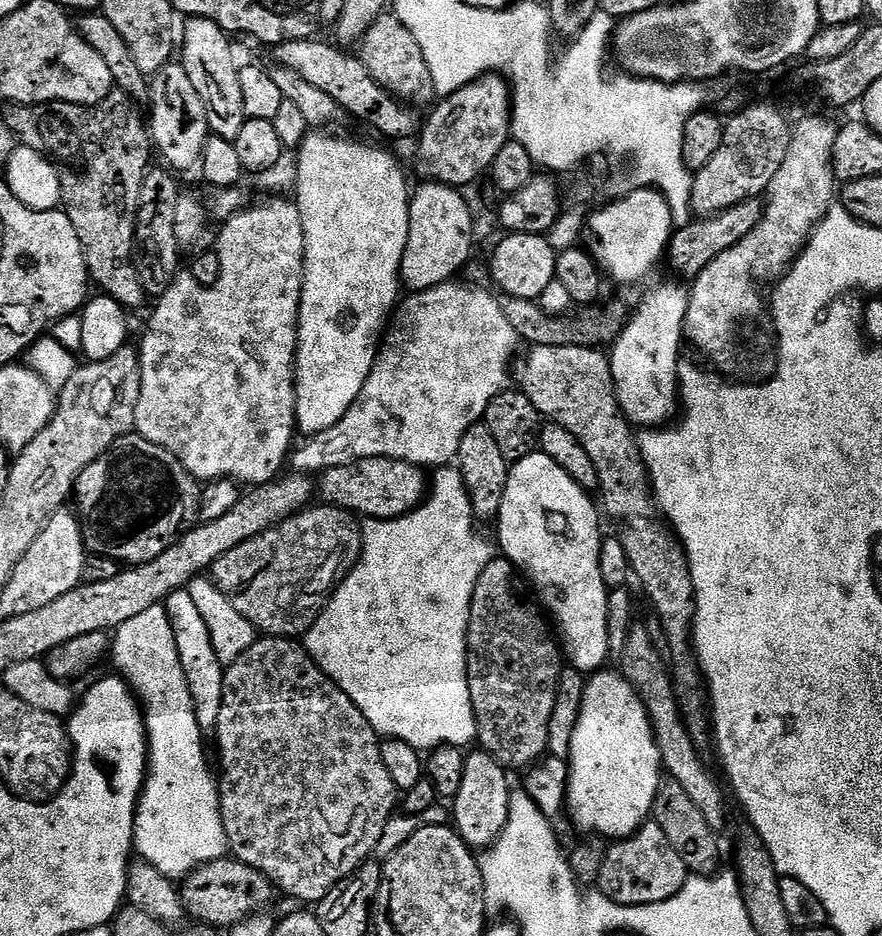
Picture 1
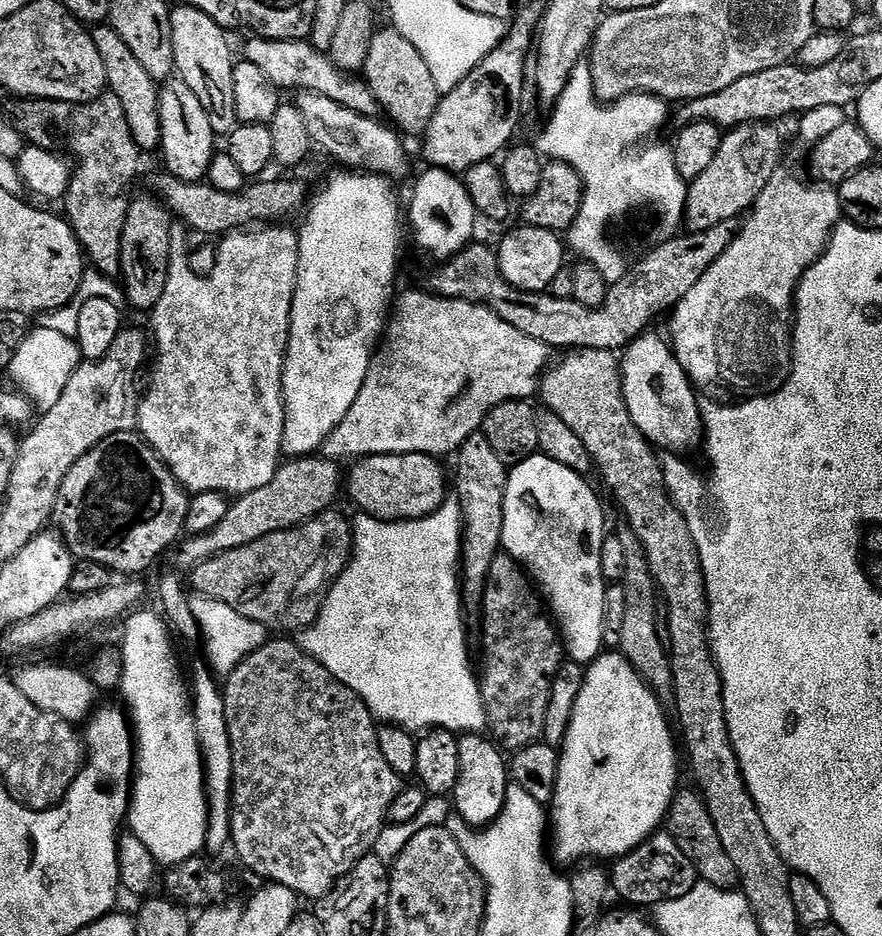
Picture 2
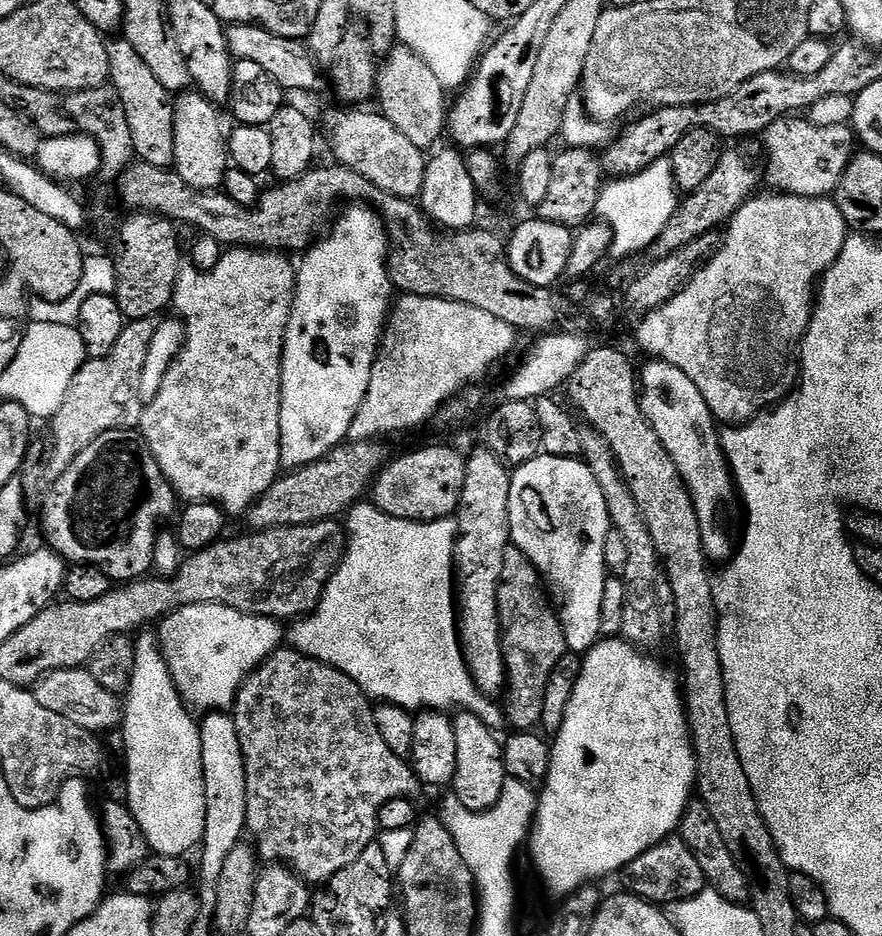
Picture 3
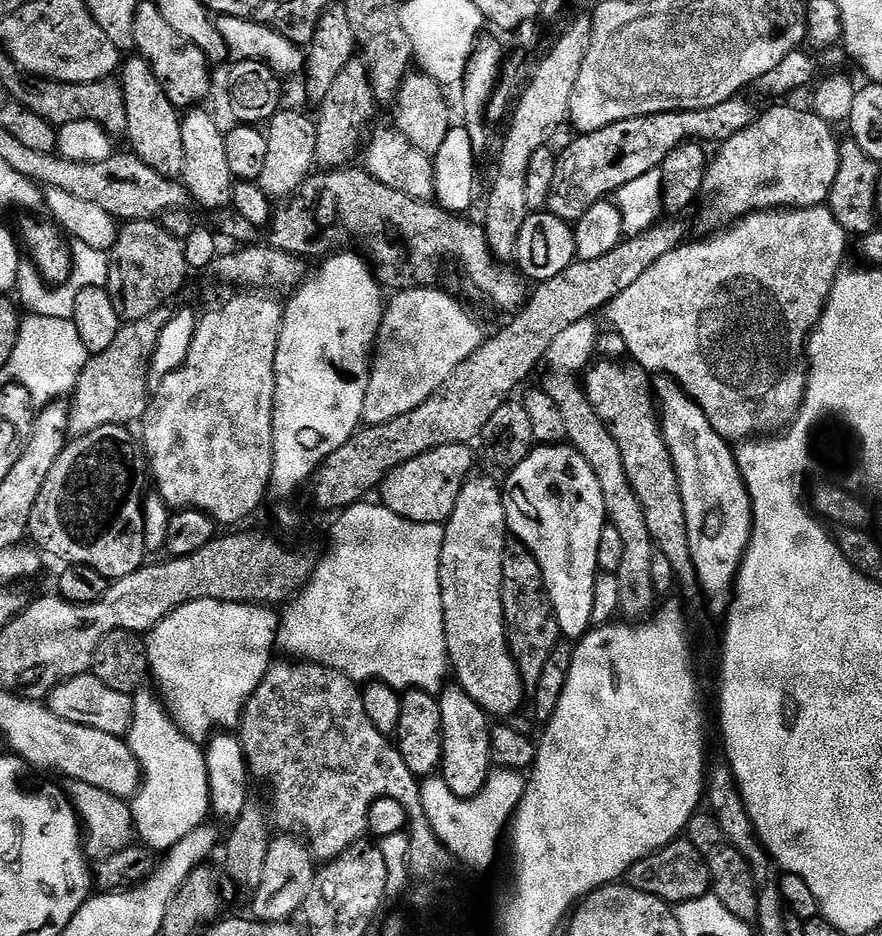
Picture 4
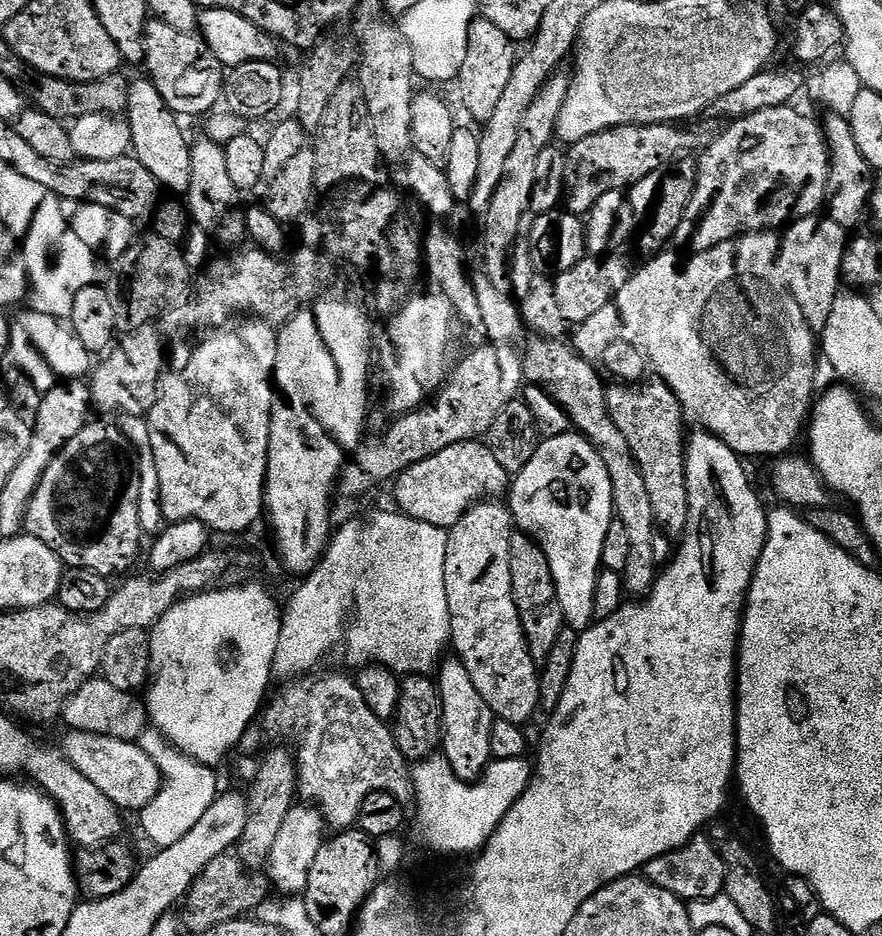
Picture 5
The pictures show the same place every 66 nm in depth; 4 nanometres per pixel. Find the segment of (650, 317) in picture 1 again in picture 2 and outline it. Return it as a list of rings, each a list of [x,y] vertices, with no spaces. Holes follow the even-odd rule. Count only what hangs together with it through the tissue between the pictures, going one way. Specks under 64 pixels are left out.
[[[645,334],[639,336],[637,340],[632,341],[627,348],[623,349],[622,359],[620,361],[620,377],[622,378],[622,394],[626,402],[626,410],[630,410],[630,418],[634,418],[634,426],[638,426],[638,430],[642,430],[642,434],[657,449],[663,450],[663,448],[665,448],[663,451],[668,454],[688,454],[684,452],[690,451],[691,448],[699,449],[705,437],[704,419],[700,413],[701,401],[699,399],[696,400],[696,395],[698,395],[697,389],[694,387],[692,381],[688,379],[688,375],[682,370],[682,366],[678,362],[676,355],[672,353],[671,343],[669,343],[663,335],[661,335],[662,337],[652,335],[653,334]]]

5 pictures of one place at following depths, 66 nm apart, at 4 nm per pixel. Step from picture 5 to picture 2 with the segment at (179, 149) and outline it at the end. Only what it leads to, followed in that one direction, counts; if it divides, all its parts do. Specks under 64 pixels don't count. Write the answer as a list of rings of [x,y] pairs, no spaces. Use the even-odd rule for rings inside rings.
[[[96,26],[91,29],[94,46],[98,46],[98,54],[102,58],[102,66],[106,66],[108,79],[107,91],[116,95],[122,102],[122,110],[126,110],[126,122],[130,122],[130,130],[134,134],[134,142],[141,153],[155,153],[162,138],[162,118],[160,117],[161,85],[138,62],[130,46],[122,42],[122,38],[111,26]]]

